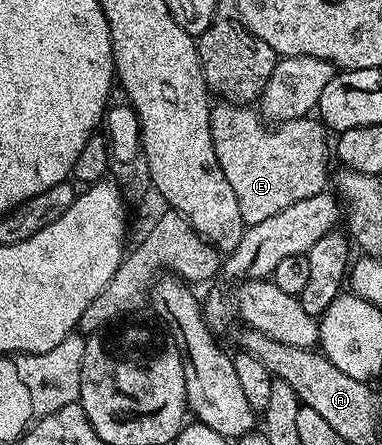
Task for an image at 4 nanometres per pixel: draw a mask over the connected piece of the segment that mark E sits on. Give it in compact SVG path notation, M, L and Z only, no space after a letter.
M231 103L220 104L217 113L209 124L212 143L220 169L229 187L233 187L233 195L237 195L237 207L241 207L244 226L261 223L270 216L285 212L293 203L324 192L323 165L319 162L323 149L311 145L297 123L288 127L288 138L283 133L274 137L259 126L257 118L243 117L244 110Z

